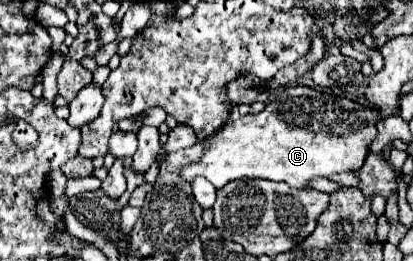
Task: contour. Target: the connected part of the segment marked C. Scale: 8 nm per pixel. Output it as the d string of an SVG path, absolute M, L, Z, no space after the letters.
M304 85L288 87L272 103L268 103L262 113L228 119L224 123L222 131L216 133L212 143L206 147L202 159L198 163L190 163L182 169L182 177L186 181L192 181L194 177L202 175L216 189L224 187L228 181L244 179L244 177L284 181L290 187L304 189L316 177L330 177L334 173L358 171L364 165L364 159L370 151L370 143L378 135L378 129L376 129L378 121L380 121L380 113L376 109L364 107L348 97L326 95L326 93L320 93L320 91L316 91L312 87L304 87Z

